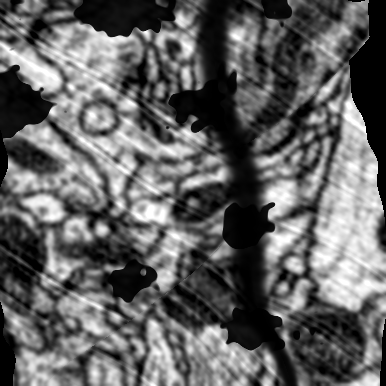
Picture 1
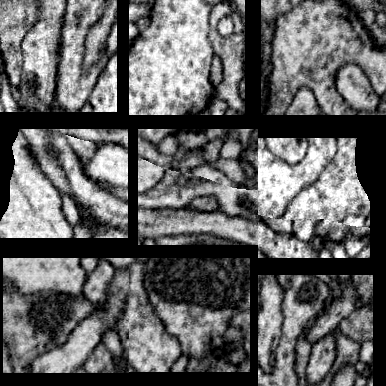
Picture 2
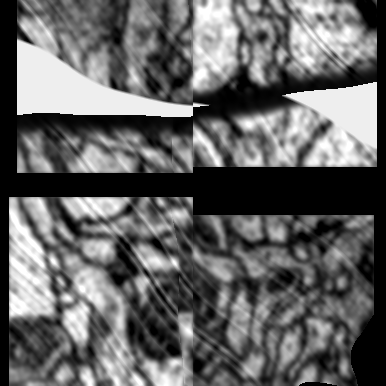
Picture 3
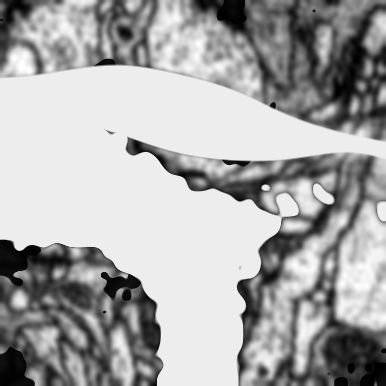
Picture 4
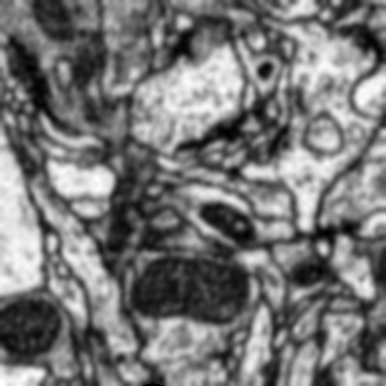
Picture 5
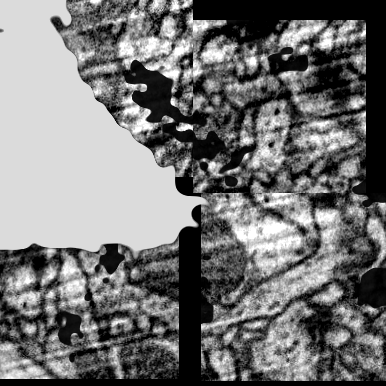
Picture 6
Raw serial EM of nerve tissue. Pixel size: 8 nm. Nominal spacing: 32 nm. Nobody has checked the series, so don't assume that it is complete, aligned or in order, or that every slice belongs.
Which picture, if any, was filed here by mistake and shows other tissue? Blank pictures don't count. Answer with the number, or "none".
6

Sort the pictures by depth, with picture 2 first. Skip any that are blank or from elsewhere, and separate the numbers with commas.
2, 3, 4, 5, 1

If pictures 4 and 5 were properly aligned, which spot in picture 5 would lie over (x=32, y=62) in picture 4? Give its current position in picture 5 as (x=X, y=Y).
(x=357, y=93)

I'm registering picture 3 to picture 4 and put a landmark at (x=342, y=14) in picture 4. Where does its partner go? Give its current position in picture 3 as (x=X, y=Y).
(x=77, y=34)

